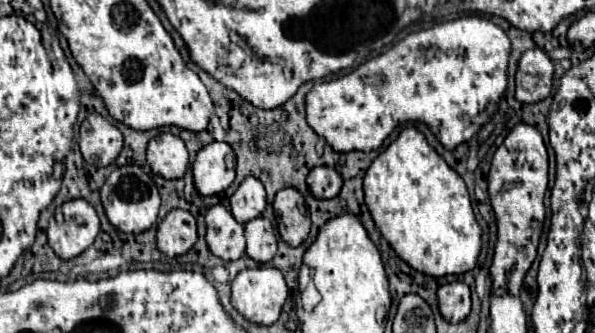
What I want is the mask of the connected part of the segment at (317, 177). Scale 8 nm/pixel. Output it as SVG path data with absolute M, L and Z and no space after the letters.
M319 165L319 167L315 167L307 175L307 185L309 185L309 191L315 197L319 197L319 199L331 199L331 197L339 195L343 179L341 179L341 175L333 167Z

